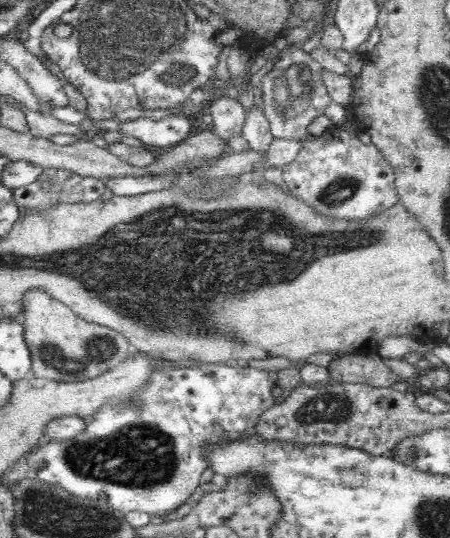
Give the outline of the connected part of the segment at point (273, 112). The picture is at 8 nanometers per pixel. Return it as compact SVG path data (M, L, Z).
M285 36L277 37L273 44L281 51L278 60L274 61L271 71L261 79L261 101L271 135L276 139L303 139L308 136L309 123L323 115L334 101L323 81L325 67L315 61L309 52L305 52L300 44L288 45Z

